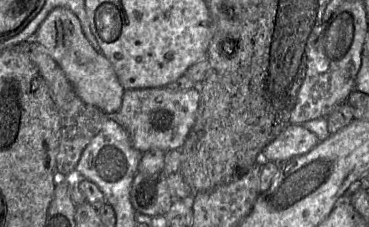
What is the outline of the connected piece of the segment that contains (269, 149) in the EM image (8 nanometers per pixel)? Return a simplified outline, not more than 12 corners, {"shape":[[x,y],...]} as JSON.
{"shape":[[290,124],[262,150],[281,164],[308,153],[318,137]]}

